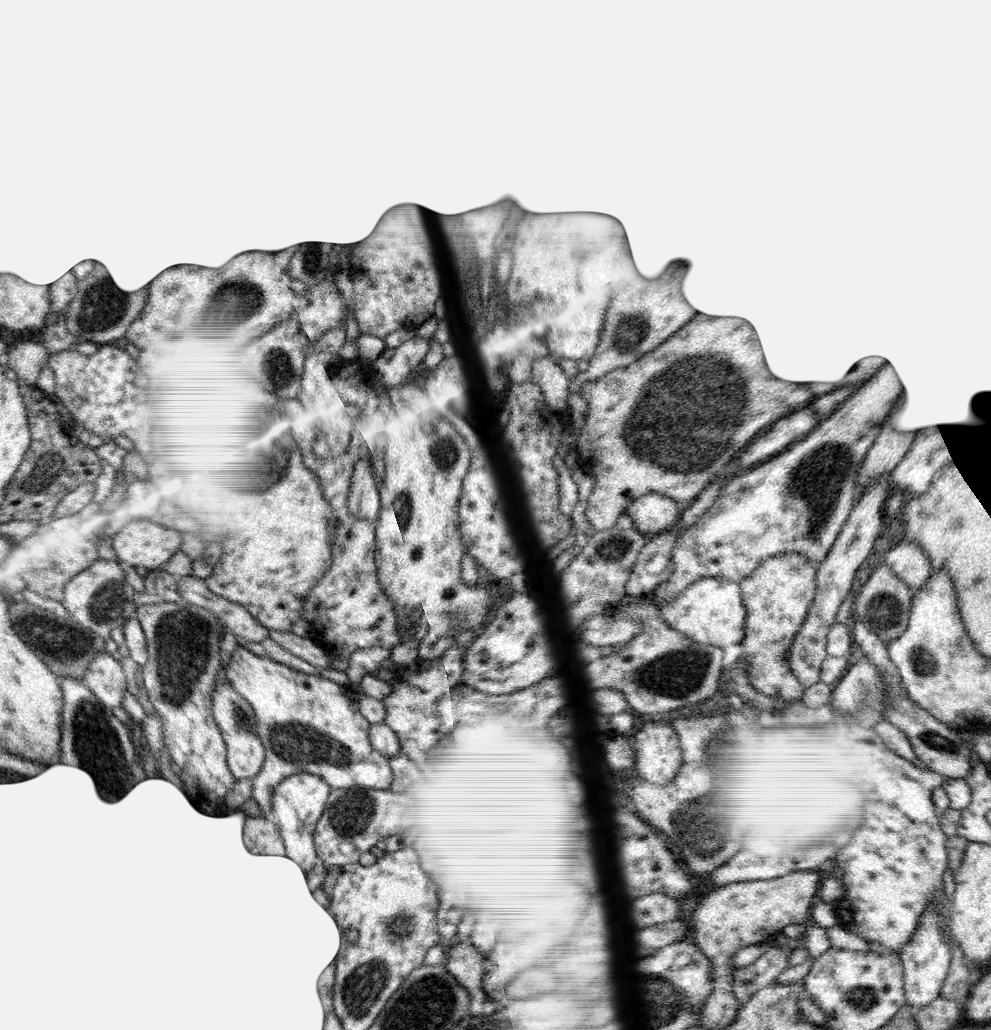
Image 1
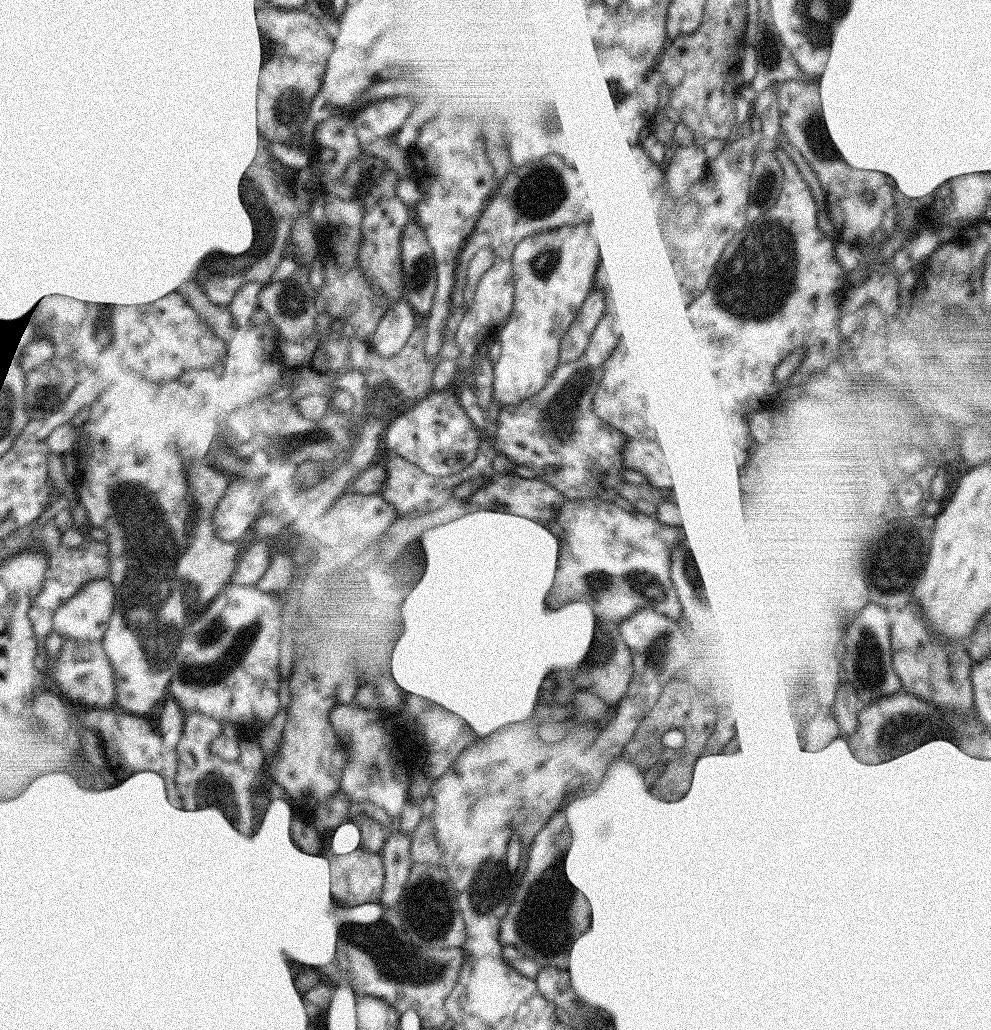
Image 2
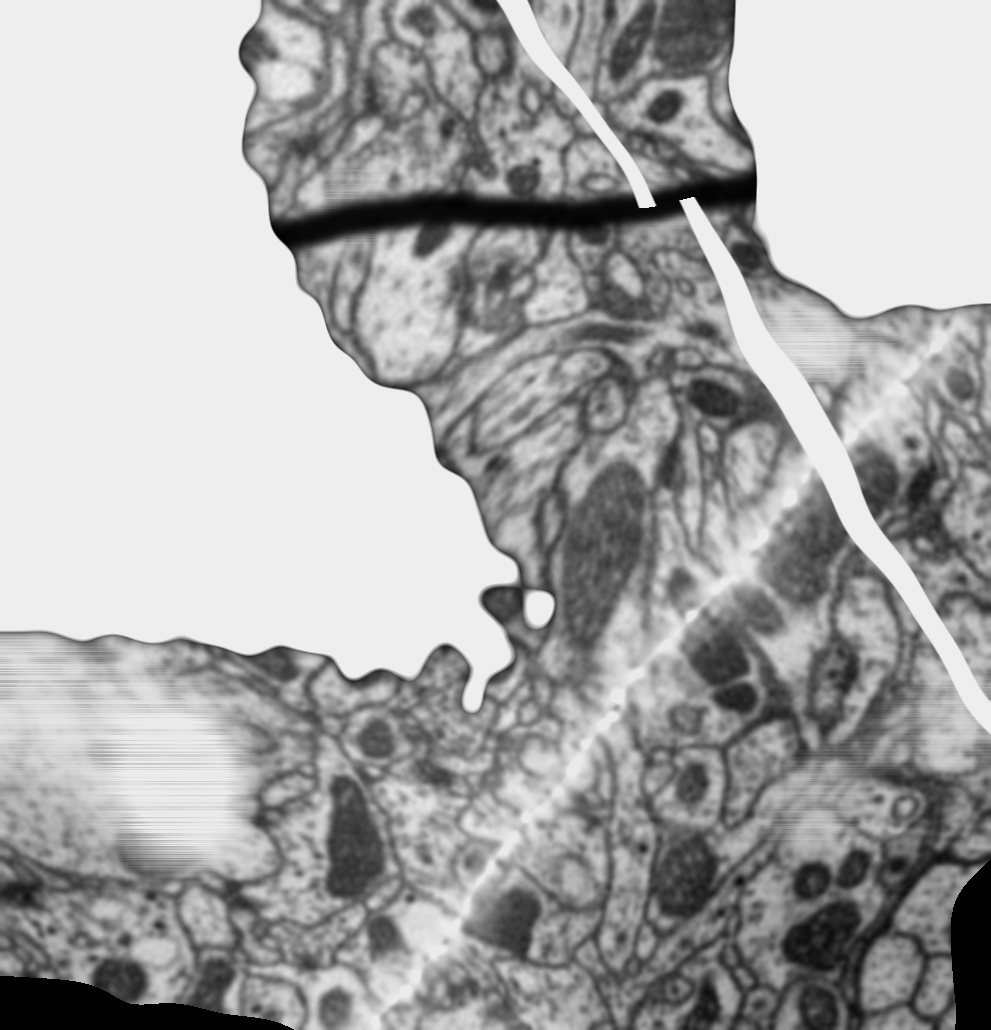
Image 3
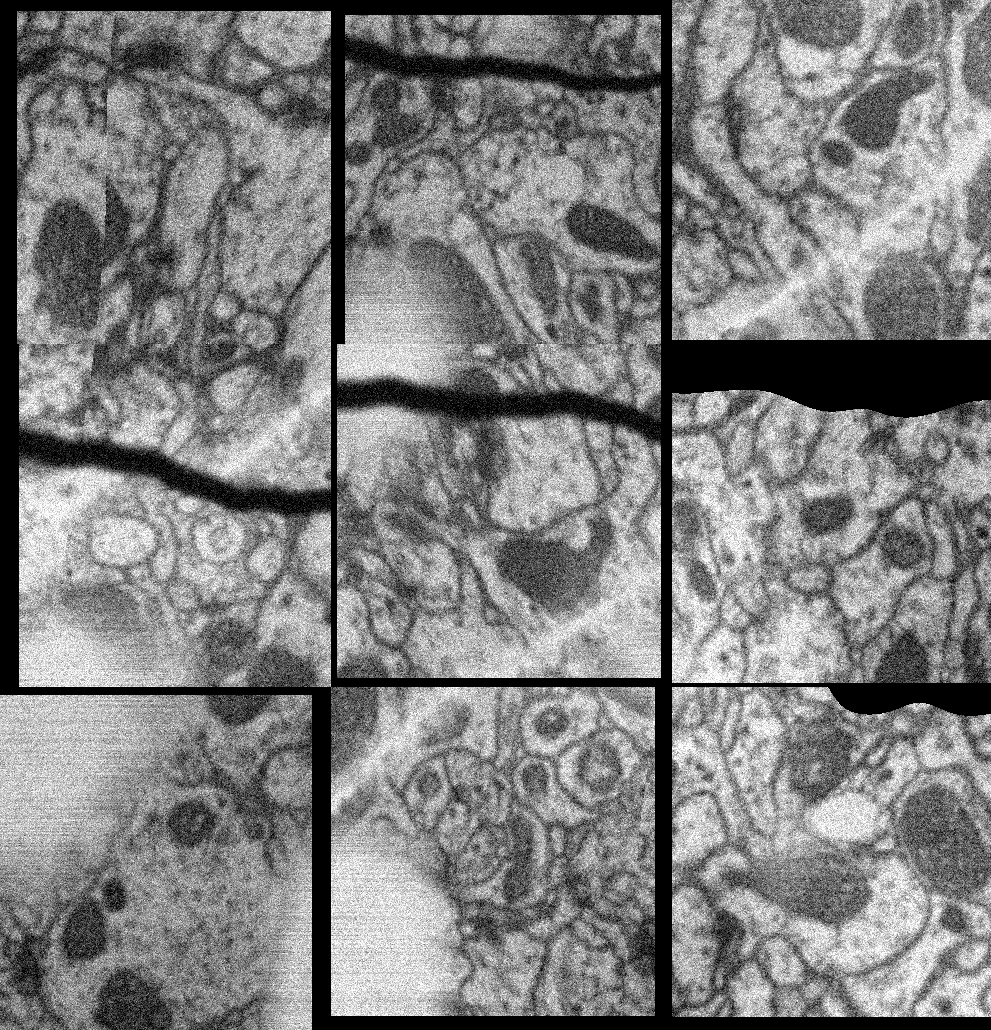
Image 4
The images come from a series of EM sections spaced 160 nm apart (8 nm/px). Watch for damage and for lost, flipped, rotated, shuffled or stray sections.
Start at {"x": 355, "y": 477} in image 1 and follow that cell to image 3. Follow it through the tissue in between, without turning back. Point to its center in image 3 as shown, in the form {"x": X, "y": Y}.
{"x": 351, "y": 275}

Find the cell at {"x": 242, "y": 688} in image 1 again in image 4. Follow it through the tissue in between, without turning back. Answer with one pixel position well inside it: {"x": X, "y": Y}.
{"x": 572, "y": 710}

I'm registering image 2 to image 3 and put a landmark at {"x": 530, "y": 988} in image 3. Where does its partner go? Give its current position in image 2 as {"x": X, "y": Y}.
{"x": 368, "y": 1022}

